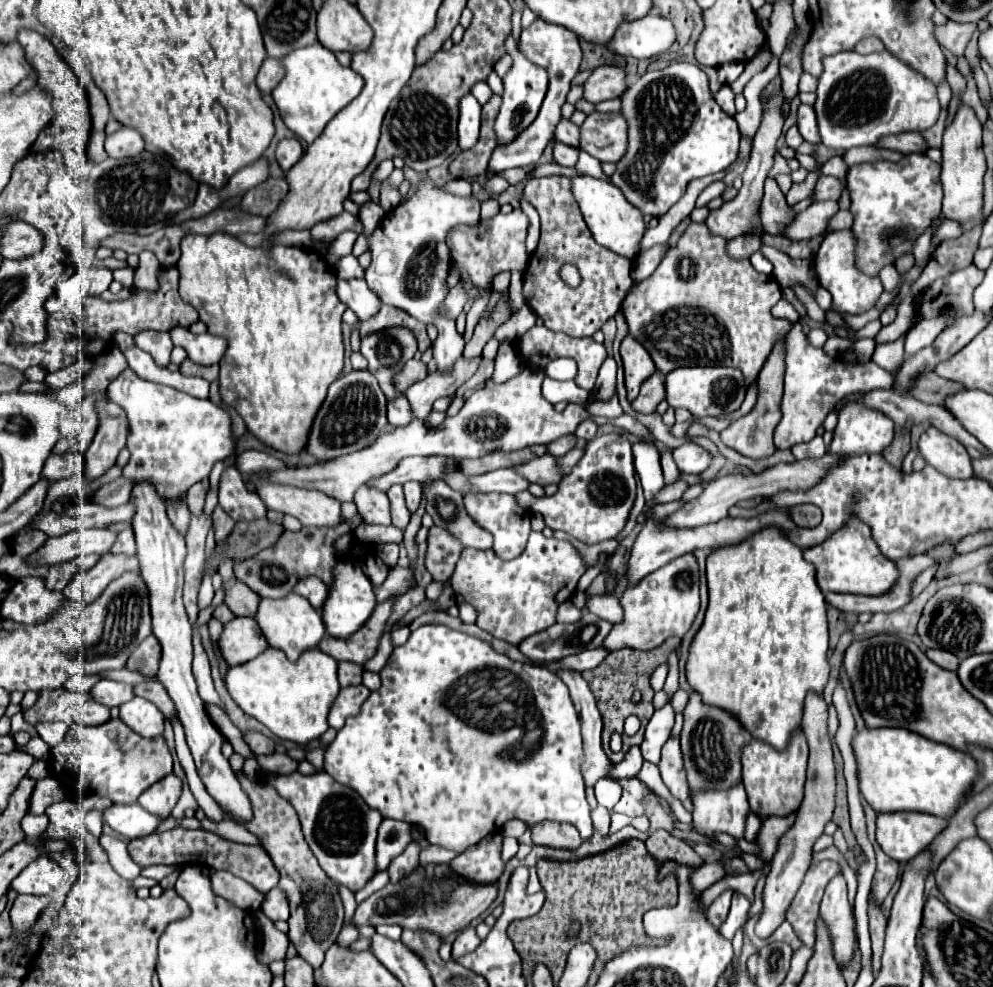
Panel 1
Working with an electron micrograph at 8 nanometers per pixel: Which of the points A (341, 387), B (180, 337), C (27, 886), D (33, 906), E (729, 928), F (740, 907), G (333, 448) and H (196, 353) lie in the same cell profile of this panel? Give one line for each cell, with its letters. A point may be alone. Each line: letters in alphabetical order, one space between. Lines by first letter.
A G
B H
C
D
E F

